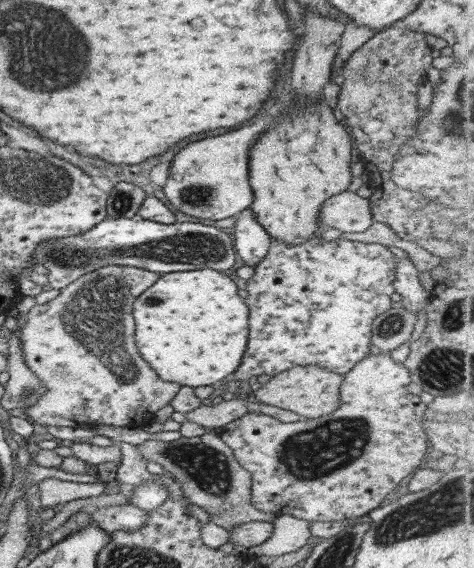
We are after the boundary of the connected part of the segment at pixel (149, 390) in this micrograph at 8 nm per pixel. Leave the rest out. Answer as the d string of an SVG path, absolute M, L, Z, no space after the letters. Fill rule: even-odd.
M105 266L104 268L96 269L95 271L84 273L82 277L75 279L66 287L58 291L55 298L51 298L47 303L35 304L24 314L26 318L25 325L20 328L18 335L21 353L23 353L23 363L27 366L37 377L38 380L46 387L46 393L41 395L39 399L21 413L22 417L29 421L34 421L39 425L55 425L61 427L75 427L75 428L93 428L98 425L112 425L113 427L141 427L143 424L150 422L153 419L153 413L157 409L161 409L167 405L171 398L177 393L179 384L163 381L159 379L155 372L144 362L143 357L139 357L139 353L135 353L135 325L131 325L131 303L143 293L147 287L151 287L160 275L147 271L146 269L134 268L131 266Z

